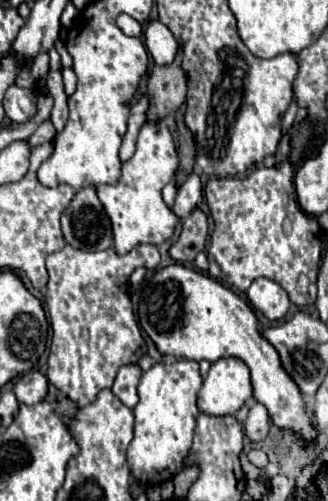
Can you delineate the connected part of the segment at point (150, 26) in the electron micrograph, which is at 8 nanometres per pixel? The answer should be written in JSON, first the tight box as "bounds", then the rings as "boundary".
{"bounds":[144,21,178,65],"boundary":[[[148,21],[144,25],[144,45],[156,65],[170,65],[178,51],[178,41],[170,29],[160,21]]]}

